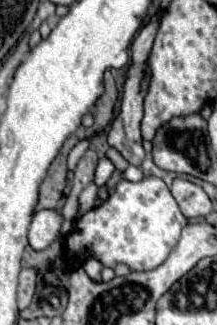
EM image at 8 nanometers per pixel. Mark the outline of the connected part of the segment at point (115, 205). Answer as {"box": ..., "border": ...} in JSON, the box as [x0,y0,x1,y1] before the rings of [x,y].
{"box":[64,175,186,271],"border":[[[150,175],[138,183],[122,179],[112,195],[100,207],[78,219],[74,233],[64,237],[64,259],[68,269],[82,265],[88,255],[94,255],[106,267],[126,263],[134,271],[154,269],[174,249],[184,225],[186,217],[180,213],[168,185],[160,177]]]}

